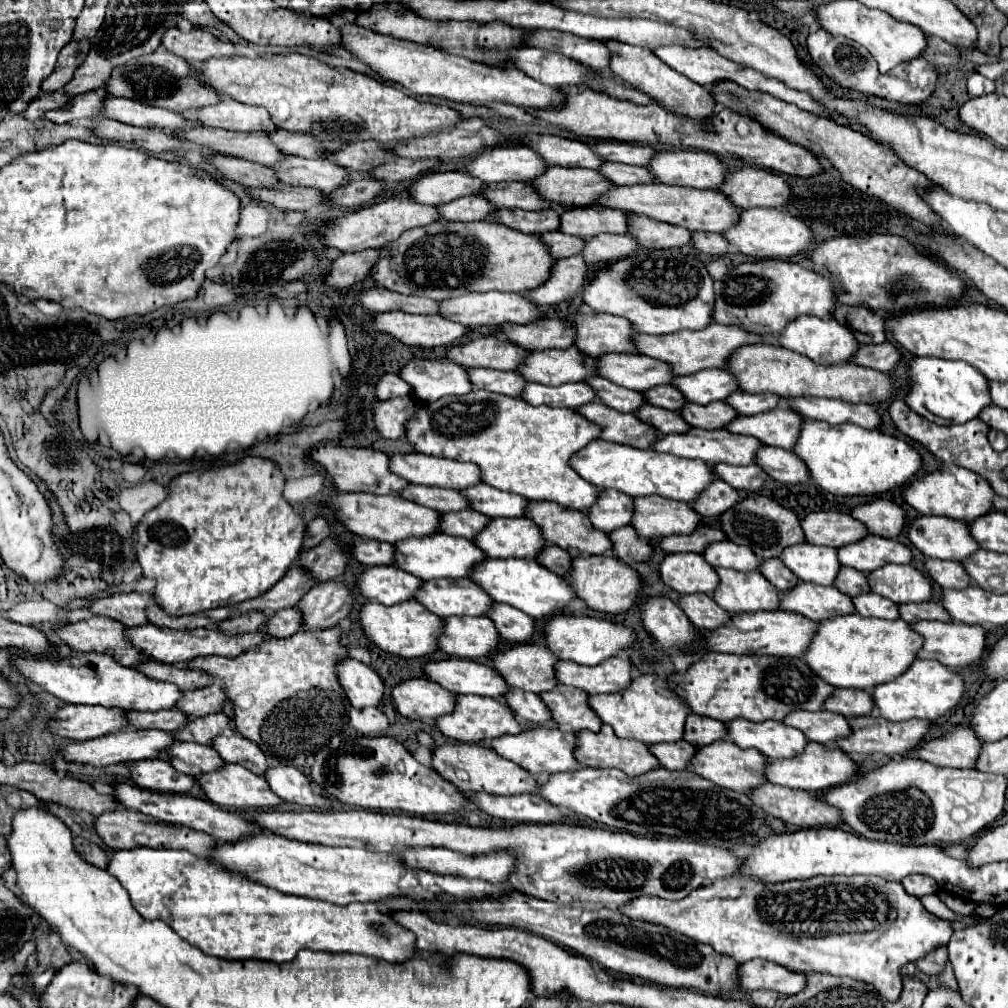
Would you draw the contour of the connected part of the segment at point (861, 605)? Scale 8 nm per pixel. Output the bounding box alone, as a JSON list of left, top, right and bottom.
[851,593,899,619]

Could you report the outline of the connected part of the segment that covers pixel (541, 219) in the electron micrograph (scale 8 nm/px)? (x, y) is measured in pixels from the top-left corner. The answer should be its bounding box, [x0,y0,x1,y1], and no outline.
[493,209,559,235]

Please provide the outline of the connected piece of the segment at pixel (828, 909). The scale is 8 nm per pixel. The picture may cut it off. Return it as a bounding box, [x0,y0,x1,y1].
[619,877,953,1001]

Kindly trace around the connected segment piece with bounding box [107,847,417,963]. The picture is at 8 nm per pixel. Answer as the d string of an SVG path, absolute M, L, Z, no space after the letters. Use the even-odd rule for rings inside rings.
M135 847L129 851L115 851L107 871L117 877L131 897L133 907L145 919L171 921L171 929L187 943L199 947L205 955L227 959L227 961L273 961L287 963L297 957L301 949L325 951L325 953L357 953L377 957L389 963L405 963L417 955L415 935L395 923L389 915L381 913L375 903L351 903L347 907L331 905L327 901L315 901L295 895L273 891L261 883L249 883L241 875L229 875L229 871L217 871L209 859L191 855L179 849L151 849Z

